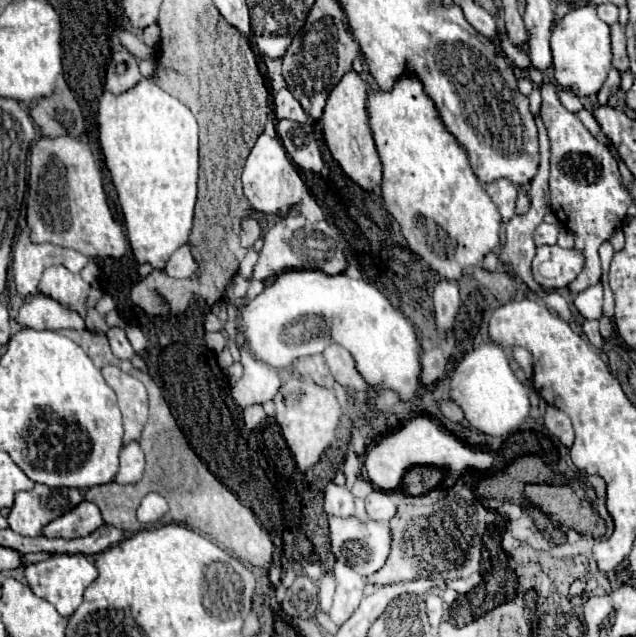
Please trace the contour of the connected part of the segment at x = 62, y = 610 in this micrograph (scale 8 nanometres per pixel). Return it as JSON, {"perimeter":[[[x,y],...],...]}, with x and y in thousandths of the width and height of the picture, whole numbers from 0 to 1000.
{"perimeter":[[[83,870],[80,876],[39,889],[39,907],[49,926],[86,951],[96,967],[112,967],[131,945],[131,929],[153,907],[153,892],[131,870]]]}

